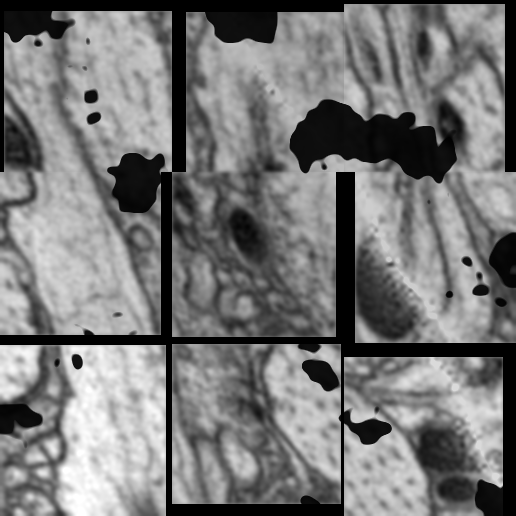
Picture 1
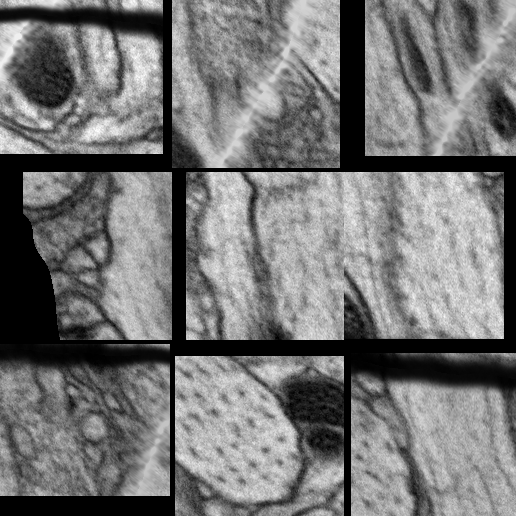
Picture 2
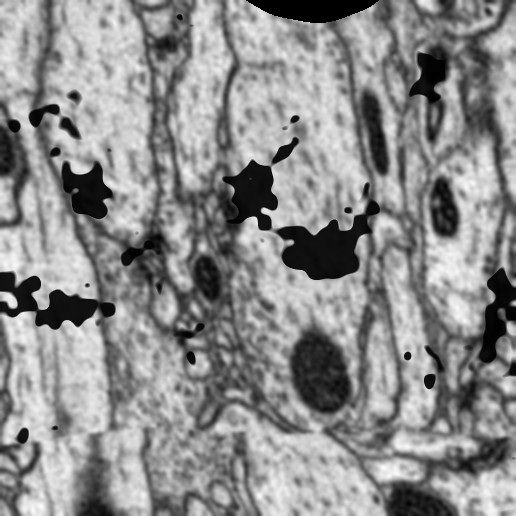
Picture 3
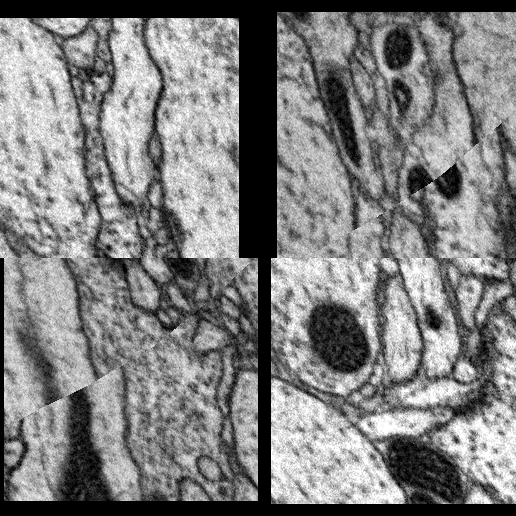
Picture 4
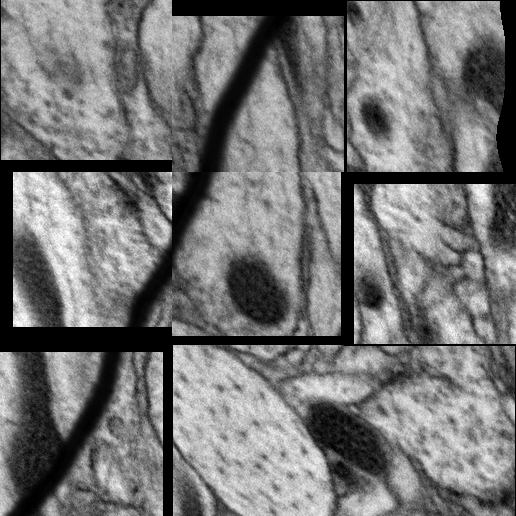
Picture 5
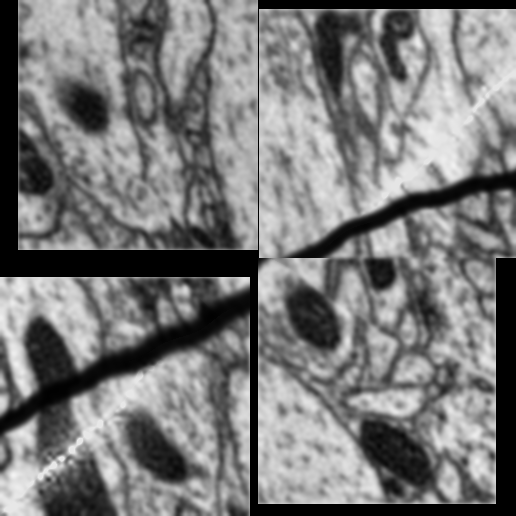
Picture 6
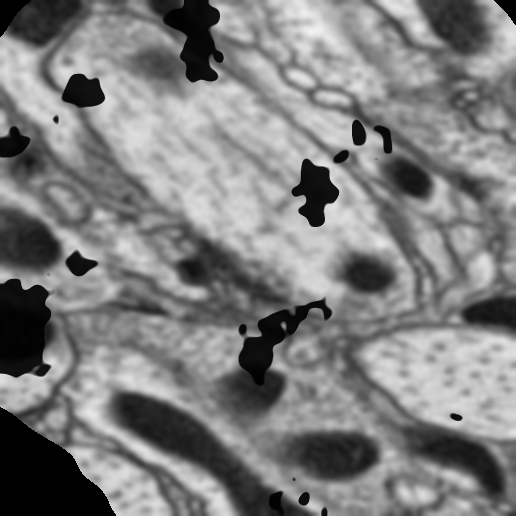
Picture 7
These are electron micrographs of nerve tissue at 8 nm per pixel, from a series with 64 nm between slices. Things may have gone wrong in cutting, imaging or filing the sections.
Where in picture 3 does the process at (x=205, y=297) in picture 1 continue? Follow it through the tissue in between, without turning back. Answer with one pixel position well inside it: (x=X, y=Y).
(x=167, y=306)

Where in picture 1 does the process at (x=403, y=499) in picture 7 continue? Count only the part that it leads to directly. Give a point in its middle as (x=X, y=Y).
(x=246, y=466)

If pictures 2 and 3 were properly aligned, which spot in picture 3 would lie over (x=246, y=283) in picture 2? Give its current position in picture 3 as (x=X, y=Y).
(x=212, y=153)

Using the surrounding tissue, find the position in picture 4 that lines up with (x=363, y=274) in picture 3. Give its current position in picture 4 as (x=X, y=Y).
(x=378, y=254)

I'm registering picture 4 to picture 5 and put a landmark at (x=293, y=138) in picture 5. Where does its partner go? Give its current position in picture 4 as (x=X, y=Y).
(x=347, y=202)

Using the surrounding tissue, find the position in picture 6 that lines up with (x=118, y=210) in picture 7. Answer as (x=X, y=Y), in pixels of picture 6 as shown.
(x=174, y=137)

